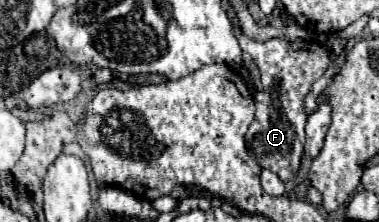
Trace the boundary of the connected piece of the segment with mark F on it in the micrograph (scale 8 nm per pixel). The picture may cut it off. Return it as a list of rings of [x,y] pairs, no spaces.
[[[241,34],[238,37],[240,48],[252,56],[260,70],[262,90],[256,92],[256,116],[250,124],[244,140],[250,156],[262,166],[280,176],[280,180],[288,182],[300,168],[300,160],[304,154],[304,124],[306,124],[306,108],[304,98],[310,92],[312,84],[324,74],[330,62],[330,52],[326,46],[308,40],[288,42],[282,38],[270,38],[264,42],[256,42]]]

